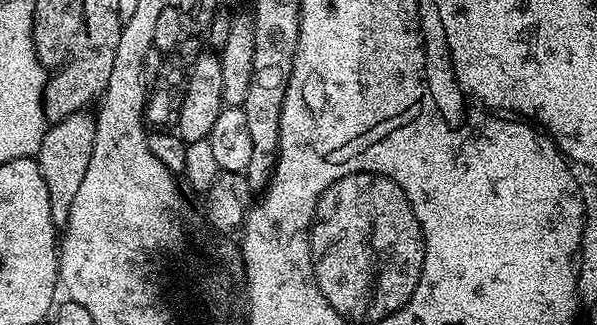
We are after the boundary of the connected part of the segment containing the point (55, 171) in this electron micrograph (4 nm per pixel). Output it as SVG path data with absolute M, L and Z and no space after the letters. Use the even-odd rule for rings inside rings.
M79 112L55 121L42 138L36 161L44 176L44 184L48 184L48 201L52 203L52 220L55 227L65 227L68 212L72 212L72 200L76 197L76 191L79 190L81 182L84 181L84 172L88 172L88 160L92 160L92 148L95 140L96 117L90 112Z

